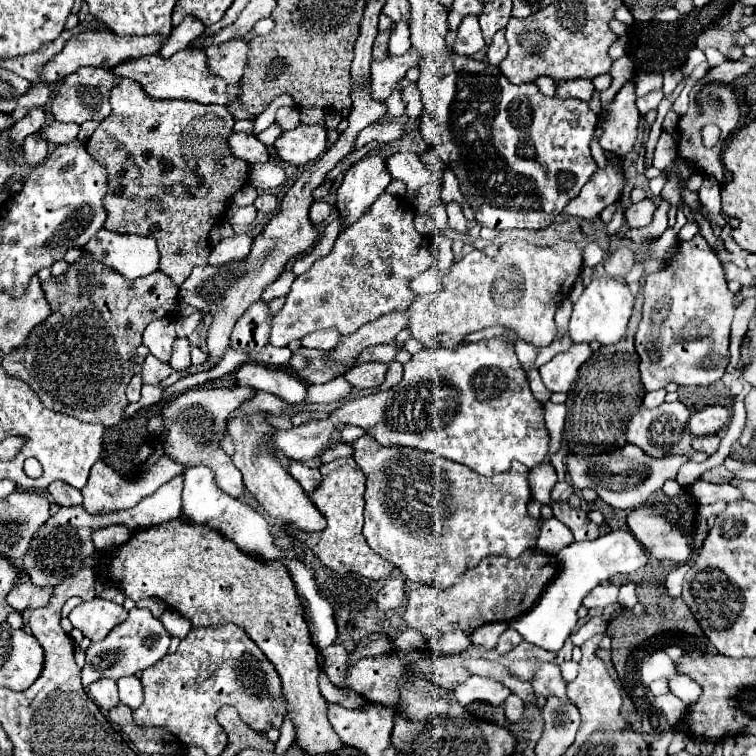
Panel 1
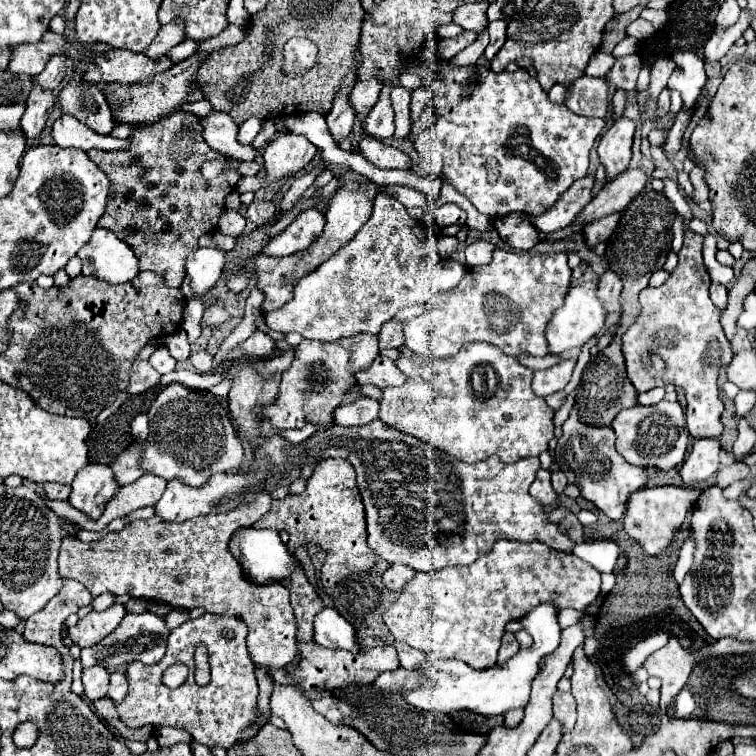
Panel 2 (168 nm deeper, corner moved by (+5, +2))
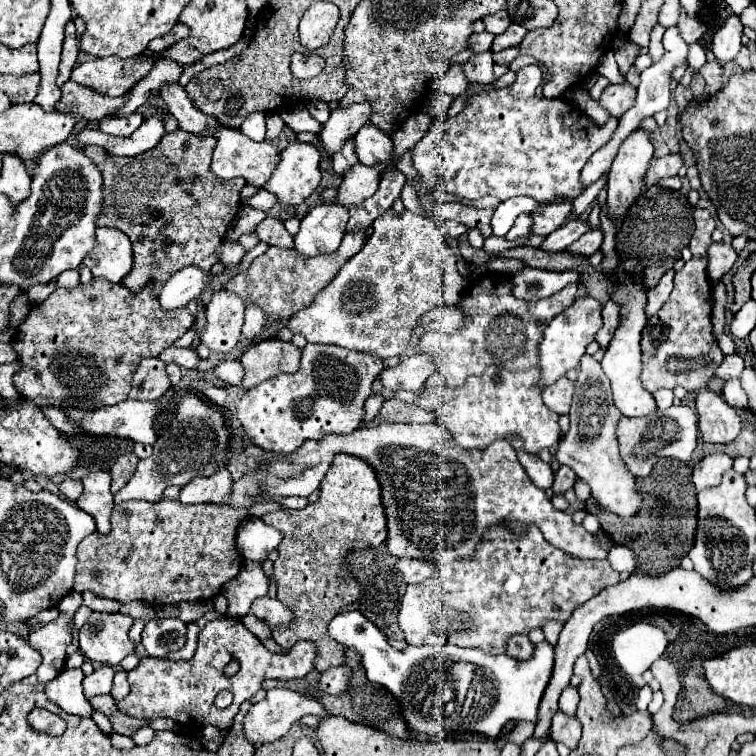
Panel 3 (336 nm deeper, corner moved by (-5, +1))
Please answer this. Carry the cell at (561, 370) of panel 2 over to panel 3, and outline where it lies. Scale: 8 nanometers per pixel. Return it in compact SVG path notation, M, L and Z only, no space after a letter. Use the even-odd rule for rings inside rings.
M562 377L552 387L544 389L542 401L544 401L544 405L552 413L556 413L556 415L568 415L570 403L572 403L572 395L574 395L574 383L568 377Z

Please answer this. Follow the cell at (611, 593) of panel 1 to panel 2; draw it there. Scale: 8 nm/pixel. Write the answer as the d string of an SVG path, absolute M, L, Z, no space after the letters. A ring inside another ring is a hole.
M498 540L492 552L480 556L470 566L446 566L436 572L416 572L416 576L404 586L398 600L384 612L384 624L398 642L406 642L412 648L422 650L430 658L456 658L472 668L496 666L496 654L504 634L504 626L510 620L520 620L534 606L546 600L556 600L558 608L584 610L600 594L600 572L596 572L584 560L572 554L556 552L542 542L512 542Z

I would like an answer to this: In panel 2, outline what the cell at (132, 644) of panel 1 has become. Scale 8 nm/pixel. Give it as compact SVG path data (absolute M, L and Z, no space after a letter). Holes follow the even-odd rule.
M152 612L126 614L124 620L120 622L120 626L112 634L108 634L104 640L100 640L102 644L94 644L92 648L82 648L82 654L80 654L82 668L92 668L92 666L116 668L122 664L130 664L134 660L140 660L144 664L156 664L156 662L160 662L160 658L166 652L168 634L170 632L166 630L164 620Z

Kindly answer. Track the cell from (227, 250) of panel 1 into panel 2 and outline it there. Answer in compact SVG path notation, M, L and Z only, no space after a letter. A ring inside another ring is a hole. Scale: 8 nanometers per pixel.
M198 248L186 258L186 276L192 280L196 298L212 288L226 266L226 252L220 248Z

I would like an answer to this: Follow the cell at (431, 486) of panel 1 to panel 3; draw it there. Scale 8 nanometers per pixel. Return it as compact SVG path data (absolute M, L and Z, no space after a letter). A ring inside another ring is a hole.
M382 423L380 427L372 429L356 429L348 435L324 435L322 441L306 441L296 453L284 455L284 459L270 463L268 469L258 467L250 471L240 481L234 481L232 497L234 501L230 507L244 507L250 509L258 501L272 501L278 497L308 497L320 487L320 481L332 463L334 455L348 453L372 463L378 481L382 485L382 503L388 517L388 549L396 557L414 557L414 559L432 559L438 565L454 563L462 557L474 553L476 543L482 539L482 533L488 525L494 525L502 519L508 519L514 527L528 527L538 525L544 533L544 539L554 547L572 553L574 557L584 559L606 559L608 549L602 549L592 533L588 533L582 525L572 521L572 515L566 511L554 509L552 501L548 499L544 489L538 489L526 475L524 467L520 465L516 451L504 439L490 443L486 449L454 449L450 431L440 423L428 425L404 425L404 423Z

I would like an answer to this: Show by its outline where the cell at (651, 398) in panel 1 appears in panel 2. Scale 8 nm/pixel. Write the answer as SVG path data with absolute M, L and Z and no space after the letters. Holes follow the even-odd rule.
M652 388L652 390L642 392L642 394L638 396L638 404L642 404L642 406L650 406L650 404L660 402L662 398L664 398L664 388Z

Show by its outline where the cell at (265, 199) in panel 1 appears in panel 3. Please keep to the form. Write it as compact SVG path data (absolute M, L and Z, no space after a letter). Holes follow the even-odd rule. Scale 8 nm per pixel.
M266 217L256 227L256 235L260 237L260 241L264 241L268 245L276 245L276 247L284 247L284 249L292 249L294 247L292 235L284 229L284 223L274 219L274 217Z

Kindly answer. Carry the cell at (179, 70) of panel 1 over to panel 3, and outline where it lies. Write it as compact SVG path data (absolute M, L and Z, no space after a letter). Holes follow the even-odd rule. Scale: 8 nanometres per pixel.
M102 57L78 65L70 79L78 85L90 87L108 97L122 97L130 91L136 81L140 81L154 63L144 57L120 59L120 57Z

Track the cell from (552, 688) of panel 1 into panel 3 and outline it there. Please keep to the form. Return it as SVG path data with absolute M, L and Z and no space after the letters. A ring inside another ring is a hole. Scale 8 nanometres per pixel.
M562 711L554 715L552 729L550 729L550 737L554 741L560 741L568 749L574 749L580 741L580 733L582 733L582 725L580 721L576 721L576 717L566 717Z

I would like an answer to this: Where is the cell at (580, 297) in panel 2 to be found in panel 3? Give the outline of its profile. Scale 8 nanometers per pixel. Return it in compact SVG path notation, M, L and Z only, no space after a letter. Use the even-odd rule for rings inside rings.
M586 295L586 297L576 299L566 311L562 311L558 317L554 317L550 321L550 325L544 331L544 339L540 343L540 361L538 361L540 379L538 379L538 389L550 387L554 381L564 377L570 369L578 367L580 357L586 353L586 345L590 341L594 341L596 331L602 327L600 311L602 311L602 305L596 299Z

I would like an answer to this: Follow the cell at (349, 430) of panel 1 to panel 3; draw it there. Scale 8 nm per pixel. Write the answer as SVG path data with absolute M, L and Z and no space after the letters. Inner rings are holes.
M372 393L372 397L366 401L366 415L364 415L364 421L372 421L374 415L378 415L380 407L382 407L382 401L384 397L380 393Z

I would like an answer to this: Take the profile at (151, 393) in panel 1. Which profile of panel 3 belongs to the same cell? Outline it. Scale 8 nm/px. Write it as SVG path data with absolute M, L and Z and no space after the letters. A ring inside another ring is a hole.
M266 339L252 345L242 355L242 389L252 389L280 373L296 373L300 367L300 355L302 349L292 343L284 343L282 339Z

